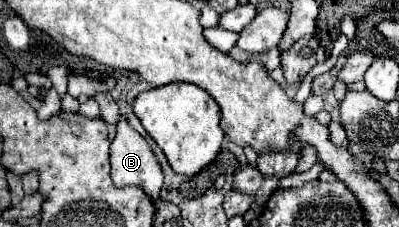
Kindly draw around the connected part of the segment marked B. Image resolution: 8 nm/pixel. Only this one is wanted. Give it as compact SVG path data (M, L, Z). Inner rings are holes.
M125 118L119 120L117 124L117 134L111 142L111 178L115 186L141 186L153 200L159 198L159 190L163 186L163 172L161 166L153 154L153 150L149 148L149 144L143 140L143 136L139 132L135 132Z

